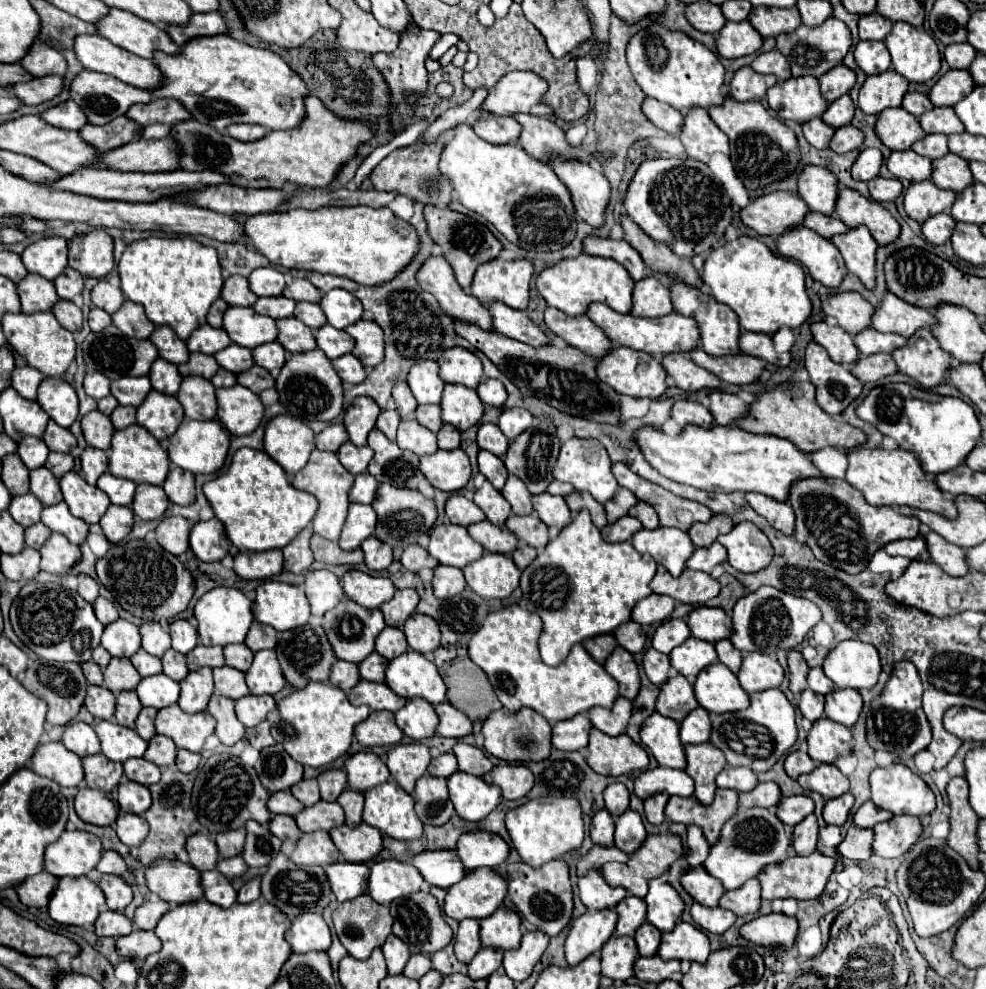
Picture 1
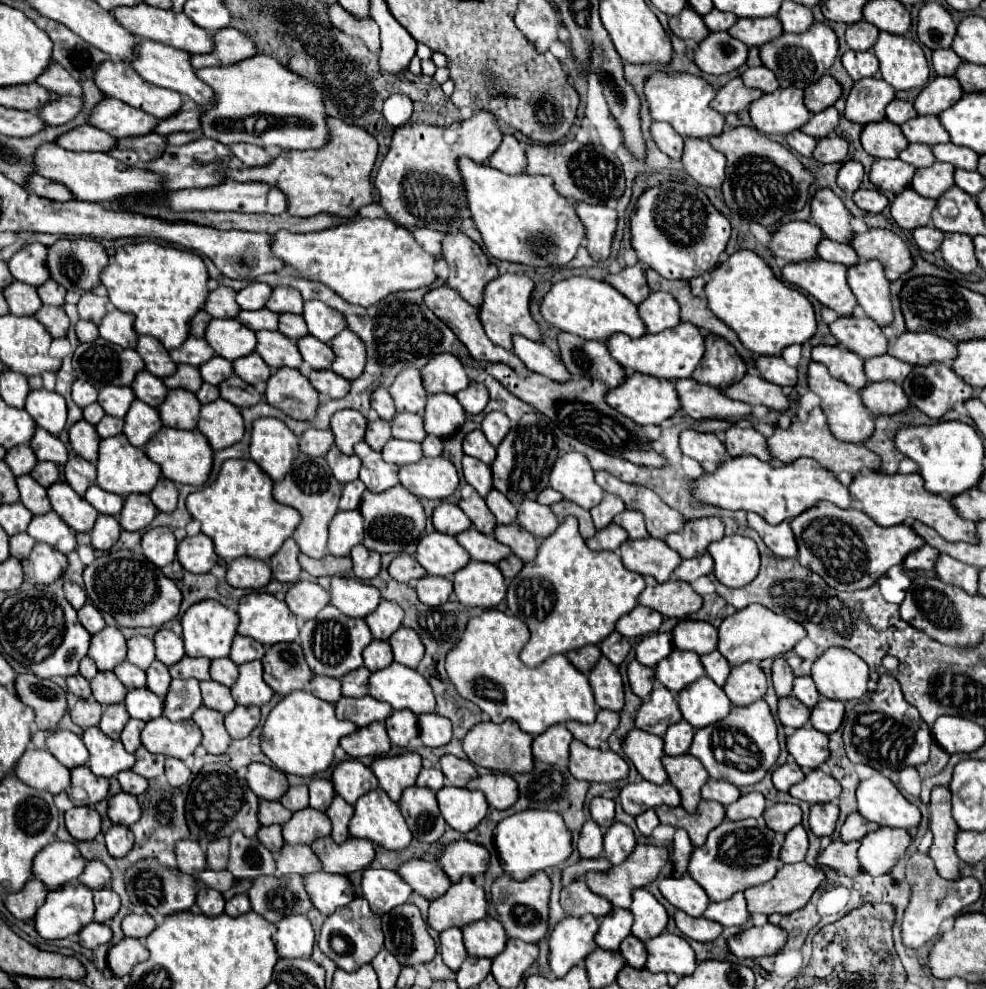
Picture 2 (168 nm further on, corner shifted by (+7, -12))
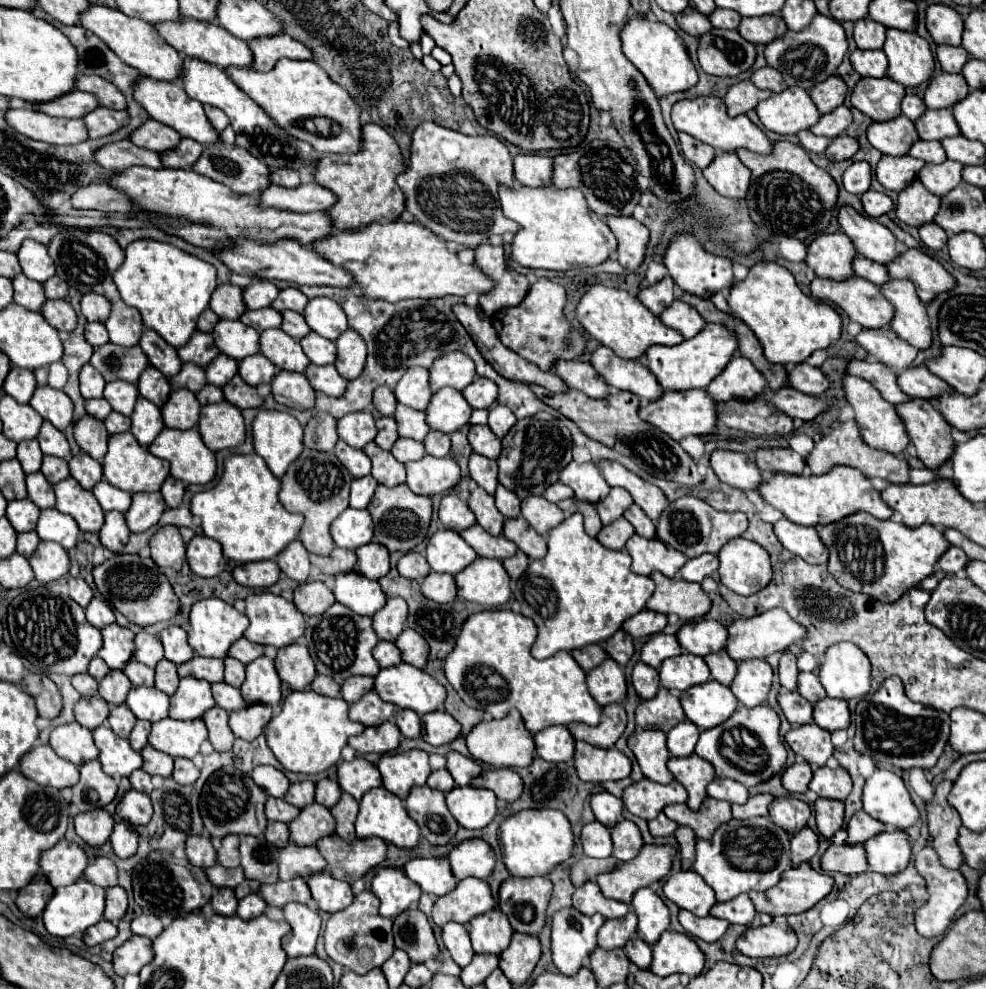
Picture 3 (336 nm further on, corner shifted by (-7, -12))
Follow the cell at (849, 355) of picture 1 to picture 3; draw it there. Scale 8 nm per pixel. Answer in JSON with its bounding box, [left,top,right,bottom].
[849,361,909,405]

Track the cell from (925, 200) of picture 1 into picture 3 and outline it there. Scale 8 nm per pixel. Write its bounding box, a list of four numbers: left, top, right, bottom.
[897,179,941,227]

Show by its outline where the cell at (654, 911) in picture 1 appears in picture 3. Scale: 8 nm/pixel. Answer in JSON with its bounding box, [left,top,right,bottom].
[631,889,669,945]

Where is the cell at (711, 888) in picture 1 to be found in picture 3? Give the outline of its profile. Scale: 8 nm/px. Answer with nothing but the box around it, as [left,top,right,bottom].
[663,871,717,917]

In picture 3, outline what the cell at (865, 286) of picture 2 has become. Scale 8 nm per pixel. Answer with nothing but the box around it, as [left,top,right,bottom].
[881,279,933,349]

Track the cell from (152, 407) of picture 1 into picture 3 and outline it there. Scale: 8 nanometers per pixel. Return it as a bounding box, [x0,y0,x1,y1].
[131,397,165,445]

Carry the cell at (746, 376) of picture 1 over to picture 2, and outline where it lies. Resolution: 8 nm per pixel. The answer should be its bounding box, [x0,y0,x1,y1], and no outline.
[721,373,789,411]

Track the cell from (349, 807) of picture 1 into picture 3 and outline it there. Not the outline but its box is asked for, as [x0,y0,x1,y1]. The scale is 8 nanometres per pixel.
[329,793,359,841]

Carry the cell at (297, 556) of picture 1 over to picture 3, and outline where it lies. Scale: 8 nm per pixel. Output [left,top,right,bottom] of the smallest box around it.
[277,539,311,583]

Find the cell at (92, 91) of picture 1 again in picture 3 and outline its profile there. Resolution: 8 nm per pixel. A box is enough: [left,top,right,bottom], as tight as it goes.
[131,119,181,153]

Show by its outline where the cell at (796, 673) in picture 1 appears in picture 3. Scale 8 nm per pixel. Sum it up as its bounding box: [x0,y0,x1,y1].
[779,653,799,691]

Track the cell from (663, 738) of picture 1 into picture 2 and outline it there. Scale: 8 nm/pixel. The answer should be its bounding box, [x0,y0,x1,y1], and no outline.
[623,729,669,785]

